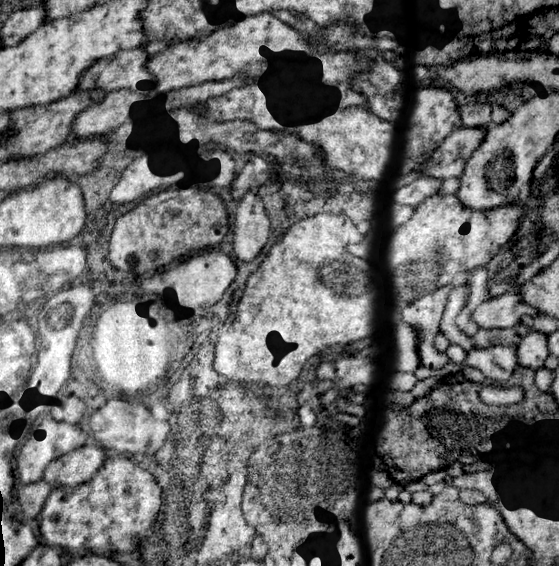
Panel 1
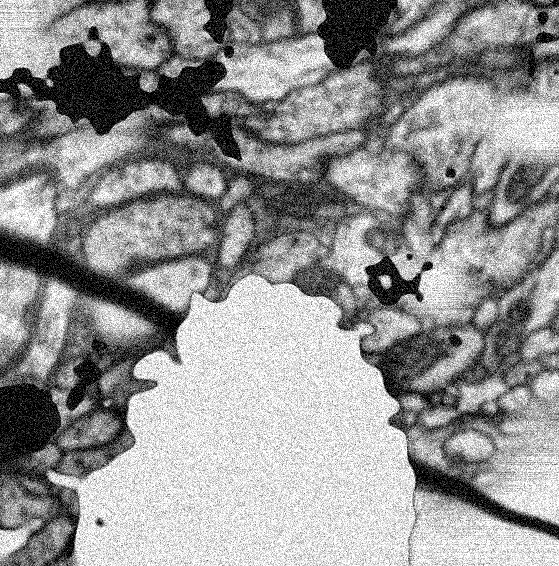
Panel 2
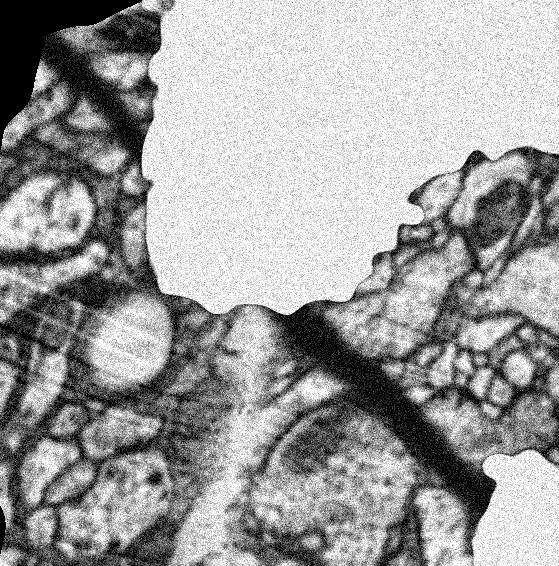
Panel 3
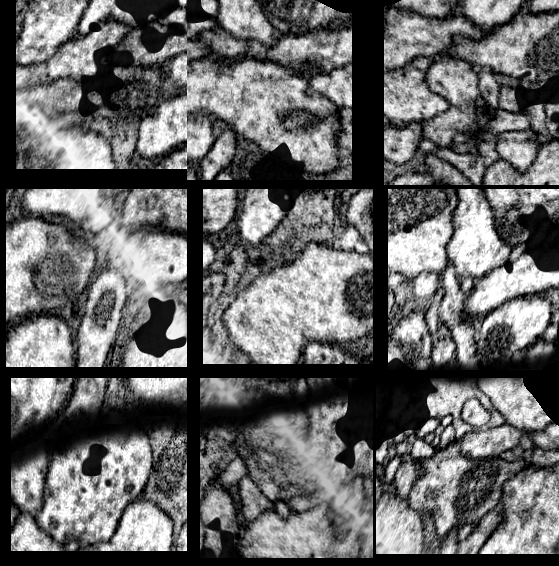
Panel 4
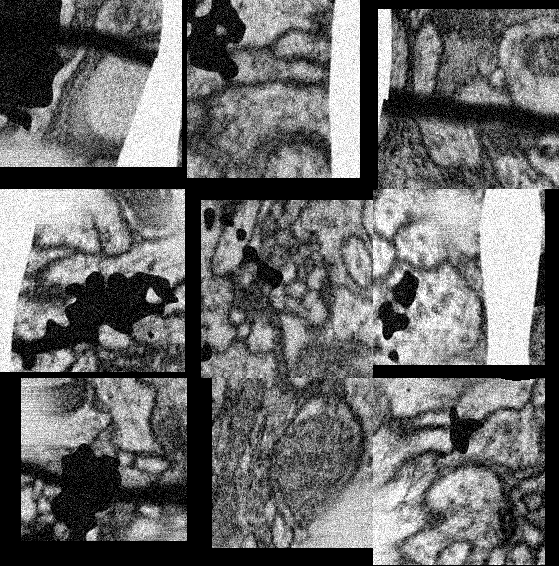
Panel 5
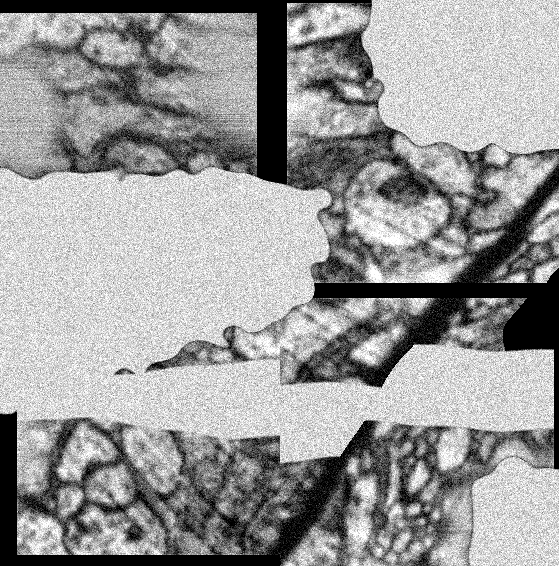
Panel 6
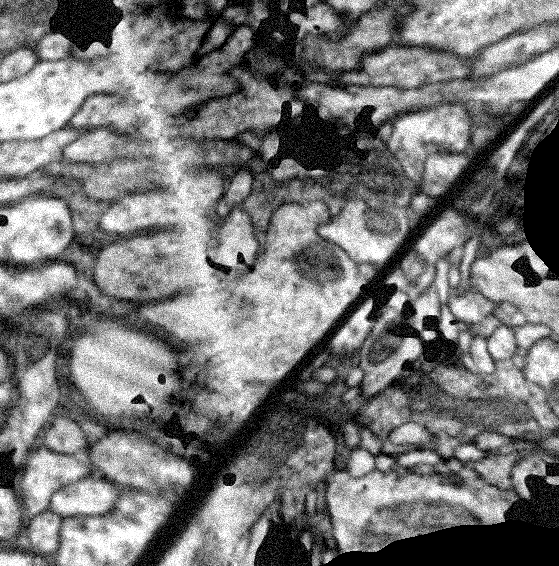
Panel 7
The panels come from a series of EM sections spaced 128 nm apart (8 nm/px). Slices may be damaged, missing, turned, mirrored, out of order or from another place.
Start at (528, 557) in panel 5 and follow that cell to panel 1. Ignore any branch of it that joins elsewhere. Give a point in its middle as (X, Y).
(424, 188)

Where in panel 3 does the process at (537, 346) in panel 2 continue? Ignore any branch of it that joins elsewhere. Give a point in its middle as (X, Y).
(482, 336)

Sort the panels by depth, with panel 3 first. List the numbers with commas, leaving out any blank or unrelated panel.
3, 7, 1, 2, 6, 5, 4

